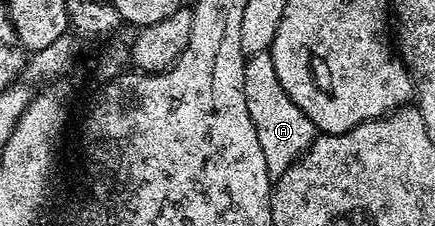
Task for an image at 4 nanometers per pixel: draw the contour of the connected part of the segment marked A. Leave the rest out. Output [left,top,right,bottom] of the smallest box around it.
[243,51,317,178]

